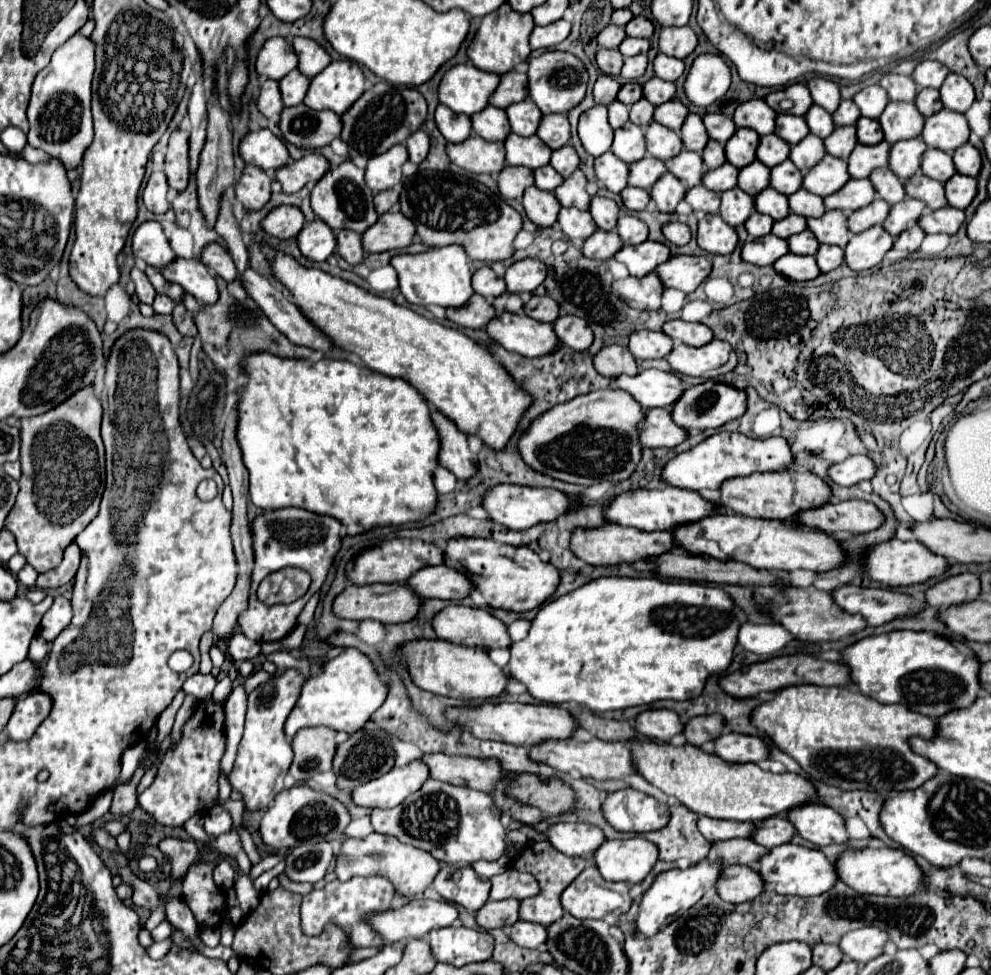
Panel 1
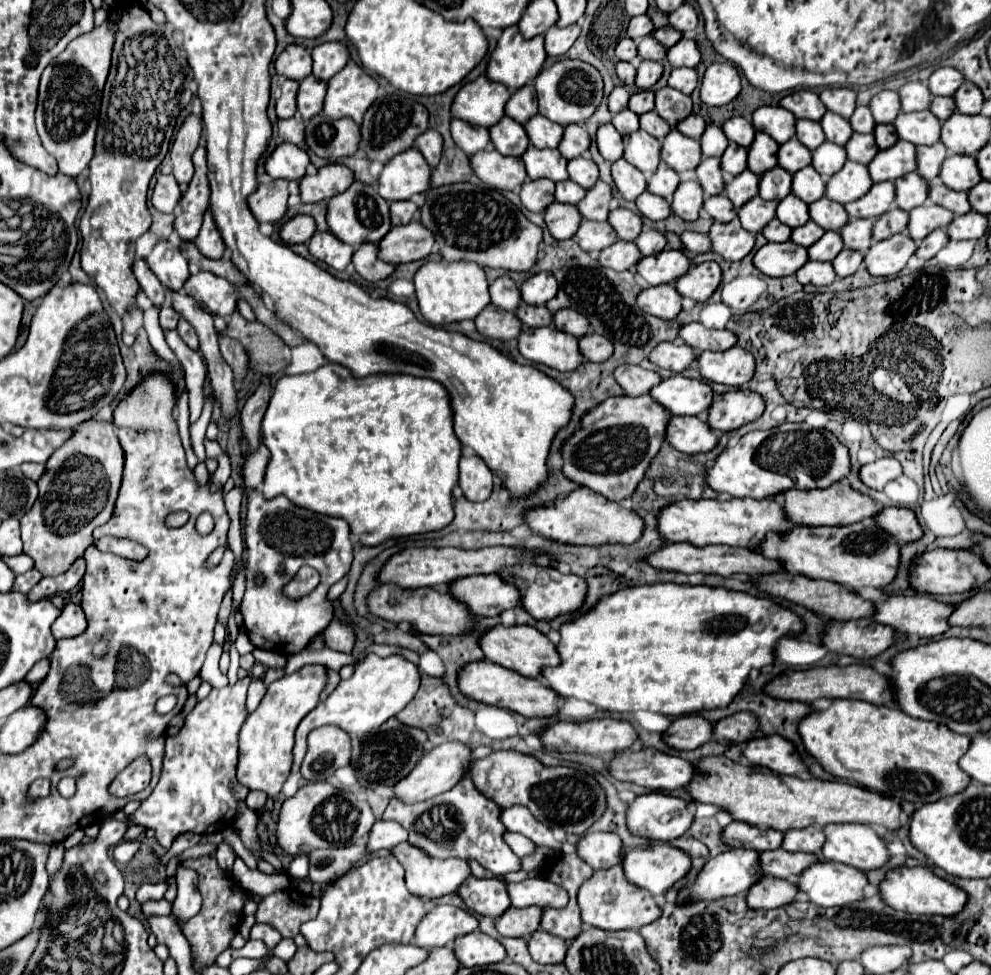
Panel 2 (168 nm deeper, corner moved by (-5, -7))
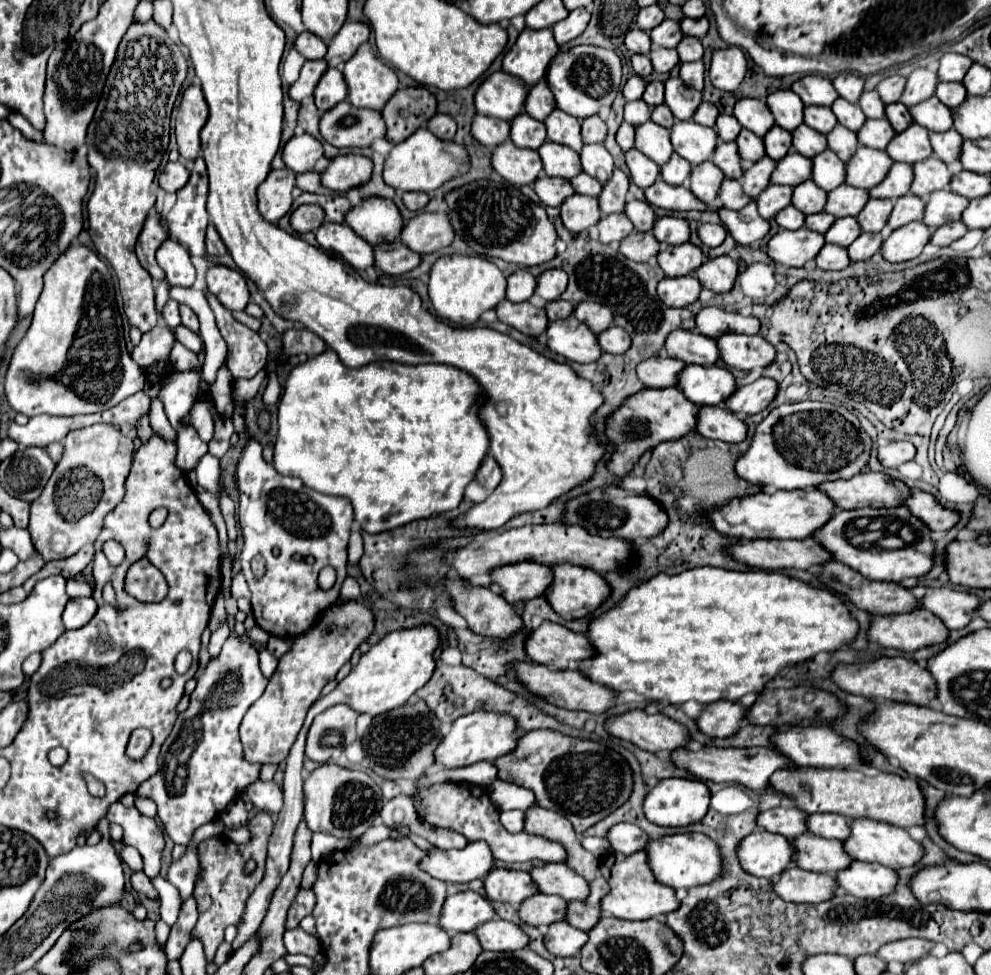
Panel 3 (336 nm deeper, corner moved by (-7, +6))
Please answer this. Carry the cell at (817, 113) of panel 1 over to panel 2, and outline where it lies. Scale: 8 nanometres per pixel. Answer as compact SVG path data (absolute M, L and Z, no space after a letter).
M825 112L825 116L821 118L819 124L825 132L825 138L833 144L839 144L839 146L845 146L847 140L851 138L851 134L853 134L849 122L845 118L841 118L839 114L835 114L835 112Z

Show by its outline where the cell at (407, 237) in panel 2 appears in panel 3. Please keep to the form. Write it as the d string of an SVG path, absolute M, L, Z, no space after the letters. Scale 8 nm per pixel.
M419 213L409 223L405 223L401 233L401 241L421 255L449 247L453 239L455 233L445 213Z

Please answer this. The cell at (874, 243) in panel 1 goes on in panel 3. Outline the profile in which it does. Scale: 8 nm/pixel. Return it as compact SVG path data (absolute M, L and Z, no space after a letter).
M921 221L909 223L909 225L893 231L885 239L885 243L881 247L881 255L891 263L915 259L921 255L923 247L929 243L929 237L931 237L931 231Z

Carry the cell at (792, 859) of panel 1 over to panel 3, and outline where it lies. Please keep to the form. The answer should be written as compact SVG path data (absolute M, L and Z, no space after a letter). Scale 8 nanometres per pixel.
M855 861L849 869L837 873L839 887L861 899L879 899L893 893L899 873L877 863Z

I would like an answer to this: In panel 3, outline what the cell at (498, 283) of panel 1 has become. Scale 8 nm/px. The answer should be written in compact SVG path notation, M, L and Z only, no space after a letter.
M517 269L509 279L507 279L507 299L511 303L523 303L535 293L535 277L527 273L525 269Z

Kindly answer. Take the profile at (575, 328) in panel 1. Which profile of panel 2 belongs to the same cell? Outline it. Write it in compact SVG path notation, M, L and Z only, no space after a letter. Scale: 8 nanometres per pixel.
M585 334L579 340L579 350L591 362L603 362L613 354L613 344L599 334Z

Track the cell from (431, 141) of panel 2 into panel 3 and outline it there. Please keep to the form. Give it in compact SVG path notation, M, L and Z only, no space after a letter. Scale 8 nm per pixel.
M437 113L437 115L433 115L433 117L429 119L429 123L427 123L427 129L429 129L429 131L435 135L435 137L449 141L449 139L453 139L453 137L455 137L457 123L455 123L455 119L453 119L451 115Z

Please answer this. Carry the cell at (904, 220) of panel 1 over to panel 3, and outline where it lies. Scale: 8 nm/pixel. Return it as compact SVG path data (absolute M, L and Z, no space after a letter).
M935 191L935 193L929 195L923 223L931 231L935 231L949 221L961 219L961 213L965 211L967 205L969 205L967 197L959 197L953 191Z

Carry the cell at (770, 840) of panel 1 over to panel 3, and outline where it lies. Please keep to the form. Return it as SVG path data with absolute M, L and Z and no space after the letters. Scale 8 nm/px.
M815 813L809 817L807 825L809 825L809 833L813 835L839 839L839 841L845 841L845 837L849 837L849 819L837 813Z

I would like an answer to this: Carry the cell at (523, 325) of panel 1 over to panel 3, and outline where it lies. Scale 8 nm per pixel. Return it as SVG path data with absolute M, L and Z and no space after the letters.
M573 315L549 323L547 347L563 355L565 359L577 363L593 363L603 353L597 335L587 325L577 321Z

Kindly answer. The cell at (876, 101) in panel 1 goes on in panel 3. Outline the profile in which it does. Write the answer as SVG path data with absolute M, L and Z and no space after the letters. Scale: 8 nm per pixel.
M891 75L891 77L887 77L887 79L883 79L879 83L877 91L879 91L879 95L881 95L881 99L883 99L885 105L899 101L899 97L901 97L901 93L905 89L905 81L907 79L901 77L901 75Z

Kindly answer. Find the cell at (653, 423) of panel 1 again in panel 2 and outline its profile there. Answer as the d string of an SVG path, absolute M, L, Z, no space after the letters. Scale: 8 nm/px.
M673 416L667 426L665 442L683 454L697 454L713 450L719 438L697 416Z

